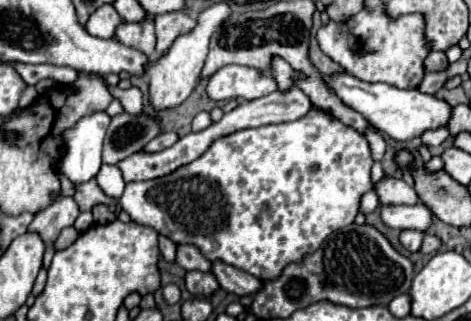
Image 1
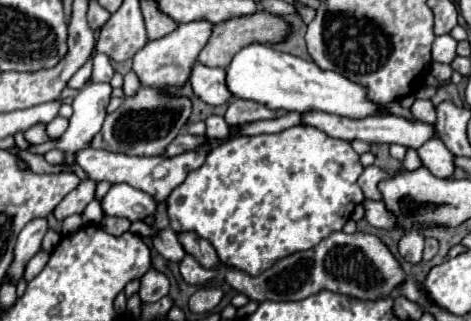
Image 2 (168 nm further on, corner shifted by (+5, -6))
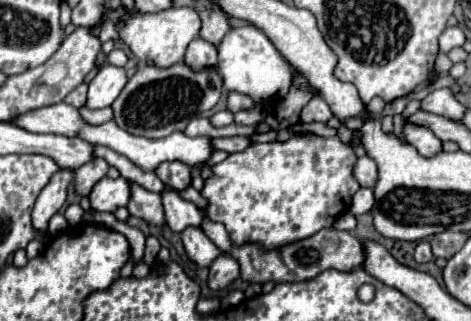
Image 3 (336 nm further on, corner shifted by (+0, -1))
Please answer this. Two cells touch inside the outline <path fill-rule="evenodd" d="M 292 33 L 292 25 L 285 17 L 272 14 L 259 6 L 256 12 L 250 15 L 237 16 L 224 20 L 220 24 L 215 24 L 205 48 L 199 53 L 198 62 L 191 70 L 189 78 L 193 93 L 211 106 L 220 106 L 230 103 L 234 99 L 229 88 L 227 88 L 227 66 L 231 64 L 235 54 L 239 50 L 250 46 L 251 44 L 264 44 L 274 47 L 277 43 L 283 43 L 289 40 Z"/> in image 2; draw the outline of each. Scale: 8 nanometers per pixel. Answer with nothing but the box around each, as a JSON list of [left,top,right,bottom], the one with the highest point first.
[[198,6,292,69],[189,62,234,106]]

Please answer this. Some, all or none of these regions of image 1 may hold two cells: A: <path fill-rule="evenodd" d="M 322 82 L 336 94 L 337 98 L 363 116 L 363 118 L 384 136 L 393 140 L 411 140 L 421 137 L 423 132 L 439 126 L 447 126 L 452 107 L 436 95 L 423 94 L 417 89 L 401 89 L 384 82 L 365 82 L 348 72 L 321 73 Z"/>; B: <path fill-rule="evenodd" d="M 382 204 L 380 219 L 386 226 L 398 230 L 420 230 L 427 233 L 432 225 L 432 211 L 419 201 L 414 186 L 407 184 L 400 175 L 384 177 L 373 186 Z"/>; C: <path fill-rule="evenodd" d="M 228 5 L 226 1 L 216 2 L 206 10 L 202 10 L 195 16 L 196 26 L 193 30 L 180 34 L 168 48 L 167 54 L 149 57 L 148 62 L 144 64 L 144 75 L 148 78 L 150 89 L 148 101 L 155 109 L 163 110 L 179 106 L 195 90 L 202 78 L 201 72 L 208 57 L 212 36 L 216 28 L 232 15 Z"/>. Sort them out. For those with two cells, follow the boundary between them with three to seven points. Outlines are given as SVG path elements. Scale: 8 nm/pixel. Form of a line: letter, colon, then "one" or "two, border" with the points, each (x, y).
A: one
B: two, border (419, 201), (413, 204), (382, 205)
C: one

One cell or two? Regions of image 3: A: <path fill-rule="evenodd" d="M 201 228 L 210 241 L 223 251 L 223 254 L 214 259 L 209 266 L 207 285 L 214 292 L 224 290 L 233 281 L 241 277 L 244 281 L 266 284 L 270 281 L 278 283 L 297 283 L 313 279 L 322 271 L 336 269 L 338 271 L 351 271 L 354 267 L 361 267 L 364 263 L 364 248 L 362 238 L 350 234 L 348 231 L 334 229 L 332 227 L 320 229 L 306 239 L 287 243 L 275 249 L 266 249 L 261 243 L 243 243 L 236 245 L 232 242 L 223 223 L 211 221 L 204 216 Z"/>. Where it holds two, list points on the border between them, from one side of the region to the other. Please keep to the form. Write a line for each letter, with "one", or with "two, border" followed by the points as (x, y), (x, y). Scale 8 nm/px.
A: two, border (223, 254), (229, 254), (238, 263), (241, 276)

